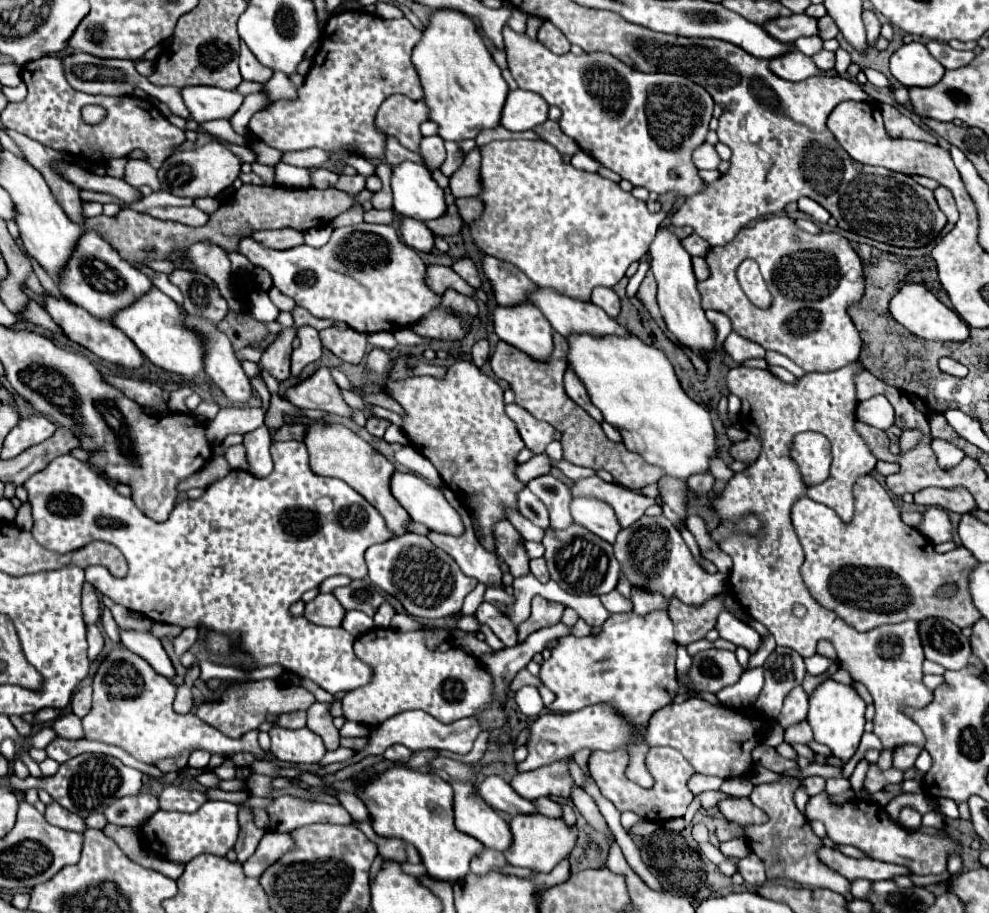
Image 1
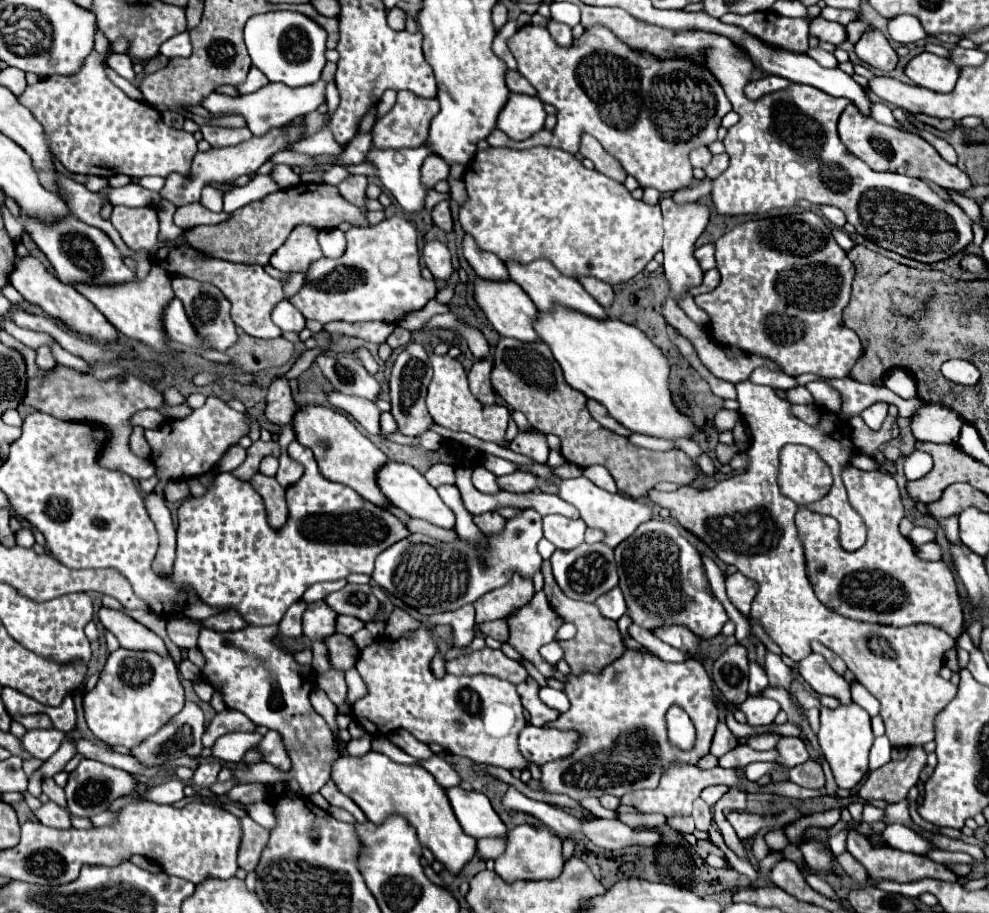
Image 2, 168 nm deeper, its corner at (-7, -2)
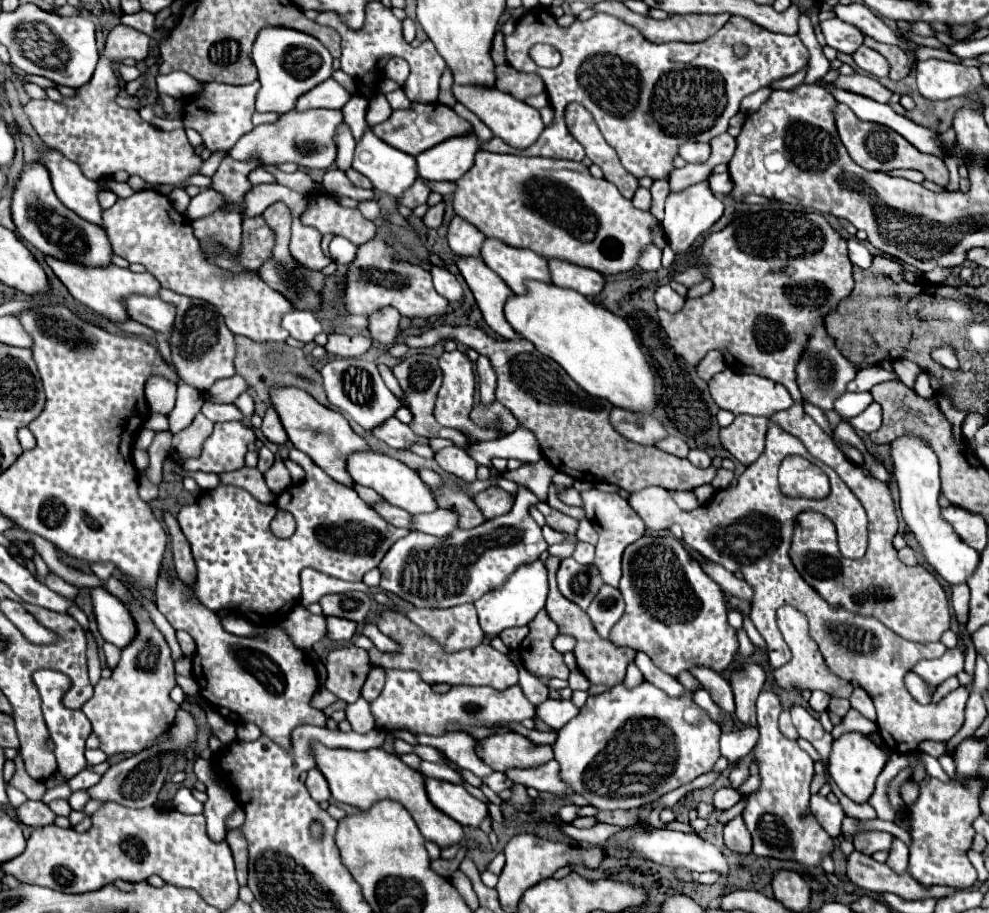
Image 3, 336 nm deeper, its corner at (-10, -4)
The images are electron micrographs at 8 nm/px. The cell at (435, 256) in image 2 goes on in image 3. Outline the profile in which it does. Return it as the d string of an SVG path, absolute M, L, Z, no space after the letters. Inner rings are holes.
M432 267L432 277L434 277L434 287L436 291L448 299L448 301L462 301L462 287L456 281L456 277L442 267Z

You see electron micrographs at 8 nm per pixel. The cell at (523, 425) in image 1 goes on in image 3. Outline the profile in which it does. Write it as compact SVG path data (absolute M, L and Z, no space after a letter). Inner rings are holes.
M540 459L538 463L526 463L512 473L502 473L502 477L514 481L516 485L522 485L522 487L530 489L542 503L546 503L548 487L552 483L554 473L556 471L552 467L548 467L546 459Z

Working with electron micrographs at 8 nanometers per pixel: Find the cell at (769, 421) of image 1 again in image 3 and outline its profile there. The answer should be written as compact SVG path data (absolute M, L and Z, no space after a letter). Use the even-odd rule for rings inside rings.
M770 423L766 435L766 449L760 455L760 459L746 467L746 471L740 475L734 487L720 489L706 505L700 505L694 511L682 511L672 501L672 495L662 487L648 487L636 491L630 495L628 501L634 507L634 511L642 517L648 531L666 531L674 523L678 523L684 531L684 543L688 547L698 551L702 557L720 563L724 569L740 571L744 575L746 583L754 591L750 603L750 619L768 643L768 659L774 669L786 665L792 659L792 653L776 625L778 607L792 605L794 609L806 615L810 635L816 641L826 667L840 679L860 683L872 695L878 711L878 733L882 735L884 745L888 749L892 749L894 753L910 753L926 739L948 741L960 731L964 723L964 705L968 697L966 689L960 687L958 691L948 693L936 705L920 705L904 687L904 675L920 659L940 657L946 653L946 647L942 643L906 641L874 617L856 615L846 609L828 605L794 569L788 551L794 531L794 517L800 511L818 511L834 523L838 531L838 545L842 547L844 557L862 557L866 553L868 523L866 511L856 499L856 495L846 487L846 483L836 475L836 471L832 471L824 463L818 463L818 467L824 469L830 479L830 493L828 497L820 499L820 505L812 505L814 501L810 499L790 499L782 495L778 487L778 467L786 455L800 455L812 460L812 463L818 463L796 437L788 435L786 431L780 431L780 427Z

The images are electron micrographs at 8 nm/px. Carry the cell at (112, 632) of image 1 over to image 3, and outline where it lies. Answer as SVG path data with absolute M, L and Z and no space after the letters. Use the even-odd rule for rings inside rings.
M104 643L104 655L106 655L106 661L108 661L108 667L114 669L118 659L120 659L120 649L116 645L110 645L110 643Z

